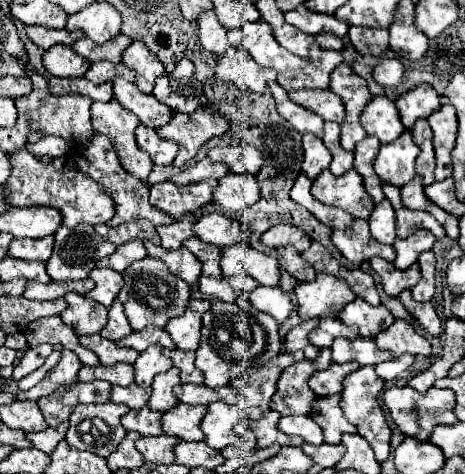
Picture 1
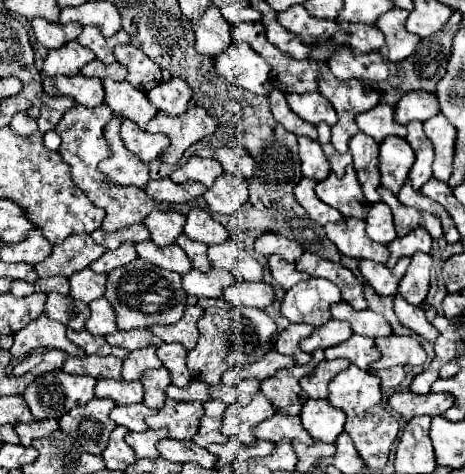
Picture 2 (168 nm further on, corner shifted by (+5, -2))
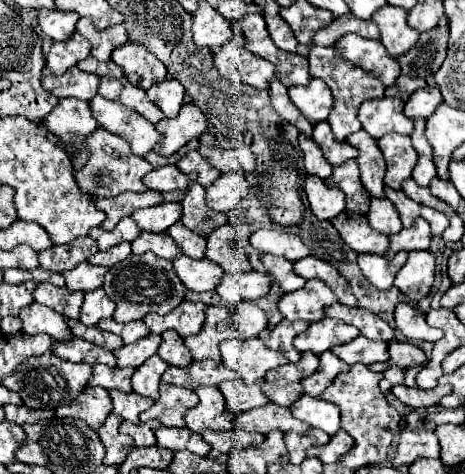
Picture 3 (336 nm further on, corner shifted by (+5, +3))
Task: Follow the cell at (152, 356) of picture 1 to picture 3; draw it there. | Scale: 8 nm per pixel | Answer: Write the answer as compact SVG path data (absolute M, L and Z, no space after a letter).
M145 336L133 344L125 344L123 348L115 350L113 354L117 356L117 366L119 368L125 368L125 366L131 366L131 368L137 368L141 366L147 358L151 358L153 354L157 354L157 348L159 348L159 342L161 342L161 336Z

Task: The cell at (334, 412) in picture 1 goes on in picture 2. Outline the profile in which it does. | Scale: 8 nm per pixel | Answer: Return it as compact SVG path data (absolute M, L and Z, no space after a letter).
M309 399L301 411L303 427L311 433L315 441L335 443L337 435L345 429L345 415L343 411L329 405L329 401Z

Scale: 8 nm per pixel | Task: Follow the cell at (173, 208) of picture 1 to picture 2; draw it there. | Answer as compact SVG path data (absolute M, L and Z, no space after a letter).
M165 177L165 179L157 179L157 181L149 181L145 191L155 203L165 201L169 205L177 205L177 203L189 203L189 201L201 197L207 191L207 187L203 187L201 183L195 183L195 181L177 185L169 177Z

